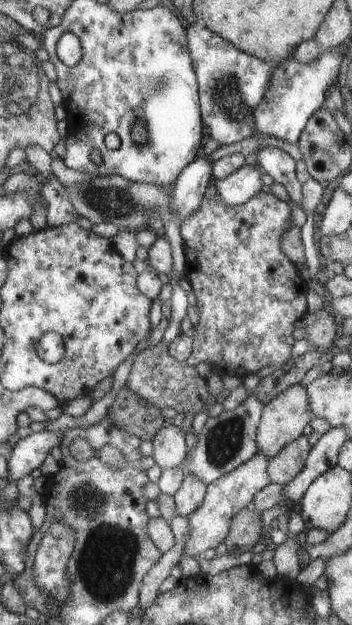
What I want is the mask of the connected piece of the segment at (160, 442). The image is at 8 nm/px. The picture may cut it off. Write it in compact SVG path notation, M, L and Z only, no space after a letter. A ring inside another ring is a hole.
M179 427L161 428L152 439L152 457L161 469L181 466L187 455L185 434Z

